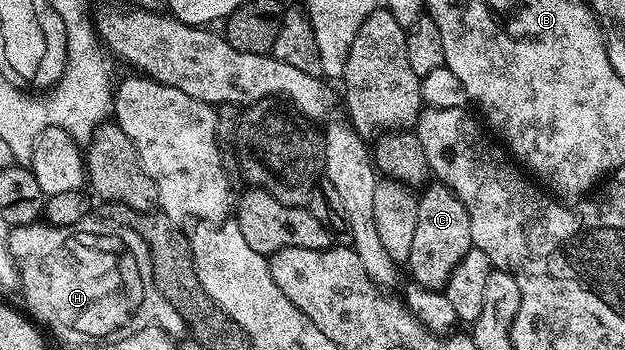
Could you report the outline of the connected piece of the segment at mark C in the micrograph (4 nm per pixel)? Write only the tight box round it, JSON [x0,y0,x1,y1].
[408,185,472,291]

